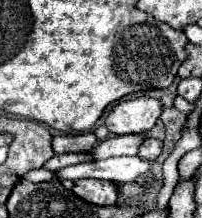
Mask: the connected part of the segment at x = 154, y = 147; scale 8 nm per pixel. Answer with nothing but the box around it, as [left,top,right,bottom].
[139,137,163,161]

